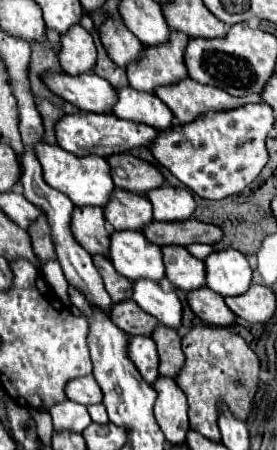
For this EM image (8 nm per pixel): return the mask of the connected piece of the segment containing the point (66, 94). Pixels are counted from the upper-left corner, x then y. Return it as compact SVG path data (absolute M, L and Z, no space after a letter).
M46 73L42 75L42 81L54 95L82 111L110 113L110 107L114 105L114 87L94 73Z

